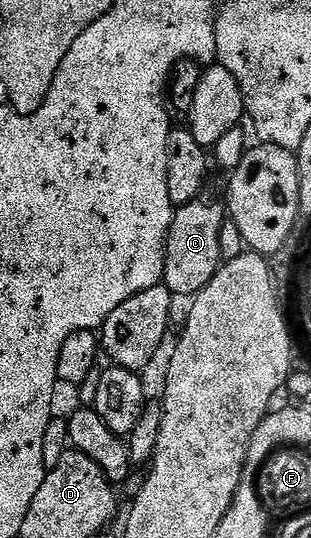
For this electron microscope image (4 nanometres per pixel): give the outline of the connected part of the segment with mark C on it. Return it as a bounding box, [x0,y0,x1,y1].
[164,201,227,297]

